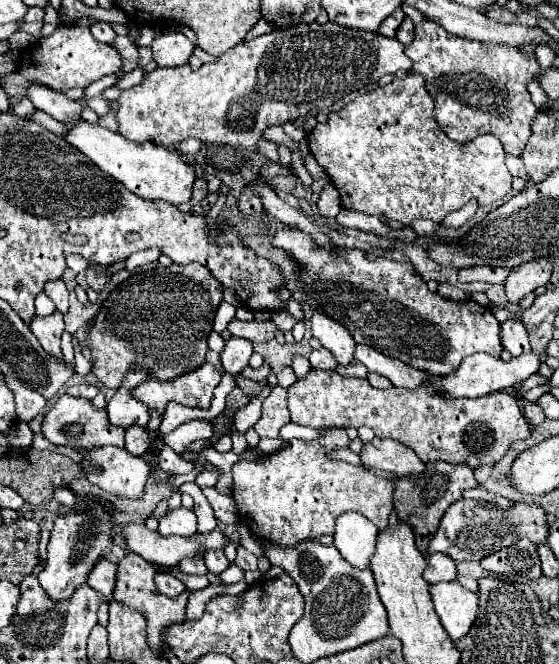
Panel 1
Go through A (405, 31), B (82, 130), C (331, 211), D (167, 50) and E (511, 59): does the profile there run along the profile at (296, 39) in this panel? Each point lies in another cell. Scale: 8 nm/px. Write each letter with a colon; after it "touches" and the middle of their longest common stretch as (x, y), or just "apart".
A: touches (399, 41)
B: touches (156, 144)
C: apart
D: touches (172, 67)
E: touches (407, 58)

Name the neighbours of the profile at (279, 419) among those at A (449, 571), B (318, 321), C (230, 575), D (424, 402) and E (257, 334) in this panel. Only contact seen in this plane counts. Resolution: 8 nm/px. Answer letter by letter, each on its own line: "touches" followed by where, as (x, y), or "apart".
A: apart
B: apart
C: apart
D: touches (287, 405)
E: apart

